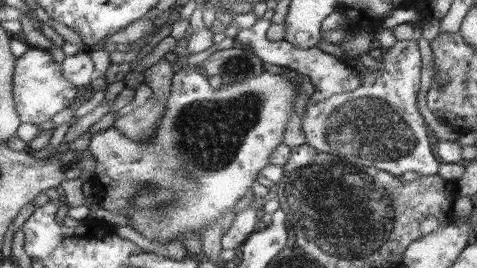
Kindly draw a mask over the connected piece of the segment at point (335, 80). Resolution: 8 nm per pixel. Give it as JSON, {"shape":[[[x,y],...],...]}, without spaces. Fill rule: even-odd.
{"shape":[[[258,18],[255,24],[248,29],[241,29],[236,38],[241,41],[243,45],[247,45],[255,55],[262,58],[264,62],[271,63],[271,65],[279,65],[280,67],[291,67],[301,73],[301,75],[307,75],[311,80],[311,83],[316,87],[314,93],[309,98],[309,102],[319,102],[319,100],[327,100],[329,96],[333,96],[341,92],[352,92],[355,88],[361,84],[359,75],[353,71],[351,66],[348,66],[346,62],[343,62],[333,54],[323,52],[318,46],[311,47],[309,49],[299,49],[287,40],[269,39],[266,36],[268,28],[270,27],[271,20],[264,18]]]}

